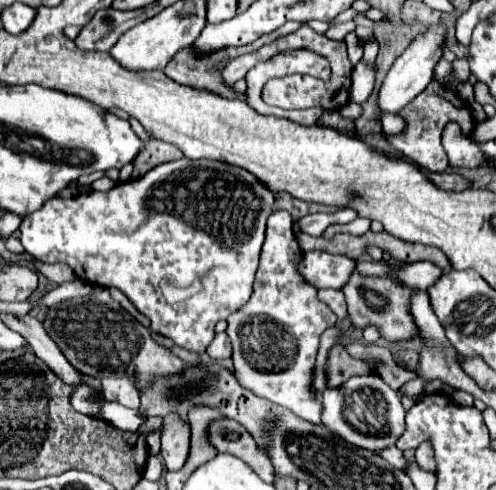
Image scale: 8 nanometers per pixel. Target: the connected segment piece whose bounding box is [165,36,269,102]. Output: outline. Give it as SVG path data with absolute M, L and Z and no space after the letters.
M263 36L265 40L257 40L253 44L247 44L247 46L237 46L237 48L225 48L225 50L219 50L207 58L193 58L191 52L187 48L179 50L179 54L175 54L175 58L171 58L171 62L165 66L165 74L179 82L179 84L187 84L191 88L205 88L209 92L217 92L221 94L223 98L239 98L239 100L245 100L247 102L247 96L245 94L237 94L233 90L233 86L227 86L223 82L223 76L221 76L221 66L225 64L225 60L233 60L241 54L247 54L247 52L253 52L257 50L259 46L267 44L269 36Z

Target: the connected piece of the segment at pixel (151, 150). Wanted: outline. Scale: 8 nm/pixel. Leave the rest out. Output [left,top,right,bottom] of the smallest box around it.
[133,140,183,178]

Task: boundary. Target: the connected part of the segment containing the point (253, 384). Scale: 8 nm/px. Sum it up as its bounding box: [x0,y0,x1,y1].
[227,210,337,424]

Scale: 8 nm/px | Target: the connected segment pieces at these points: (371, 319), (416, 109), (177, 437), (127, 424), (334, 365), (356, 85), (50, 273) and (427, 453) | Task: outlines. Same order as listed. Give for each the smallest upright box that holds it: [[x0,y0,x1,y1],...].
[[341,270,417,340],[385,78,475,172],[161,414,189,472],[99,400,147,432],[327,346,369,388],[349,62,375,104],[33,262,75,284],[415,441,436,472]]

